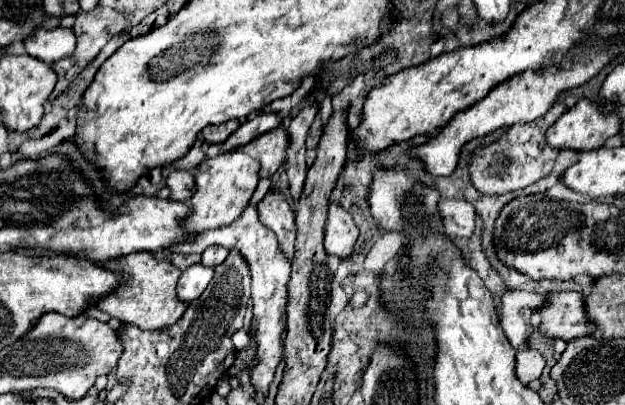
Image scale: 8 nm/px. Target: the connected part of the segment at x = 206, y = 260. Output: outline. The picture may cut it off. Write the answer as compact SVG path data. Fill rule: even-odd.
M210 246L202 252L202 264L204 266L218 266L218 264L222 264L222 260L226 260L226 256L228 256L226 248Z

